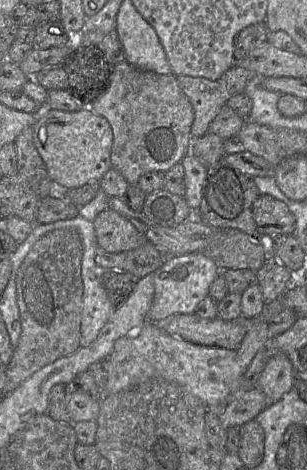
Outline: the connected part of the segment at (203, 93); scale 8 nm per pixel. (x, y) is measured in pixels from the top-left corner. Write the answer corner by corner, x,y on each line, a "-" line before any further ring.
178,75
177,81
194,108
191,136
199,138
209,131
212,121
221,108
227,105
229,96
218,80

